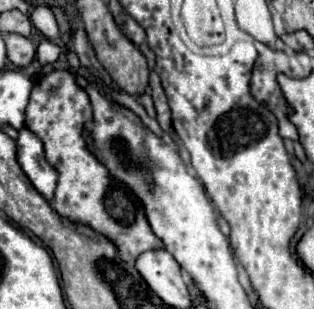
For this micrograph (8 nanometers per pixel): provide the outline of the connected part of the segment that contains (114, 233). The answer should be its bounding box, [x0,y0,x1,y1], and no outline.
[26,70,164,264]

